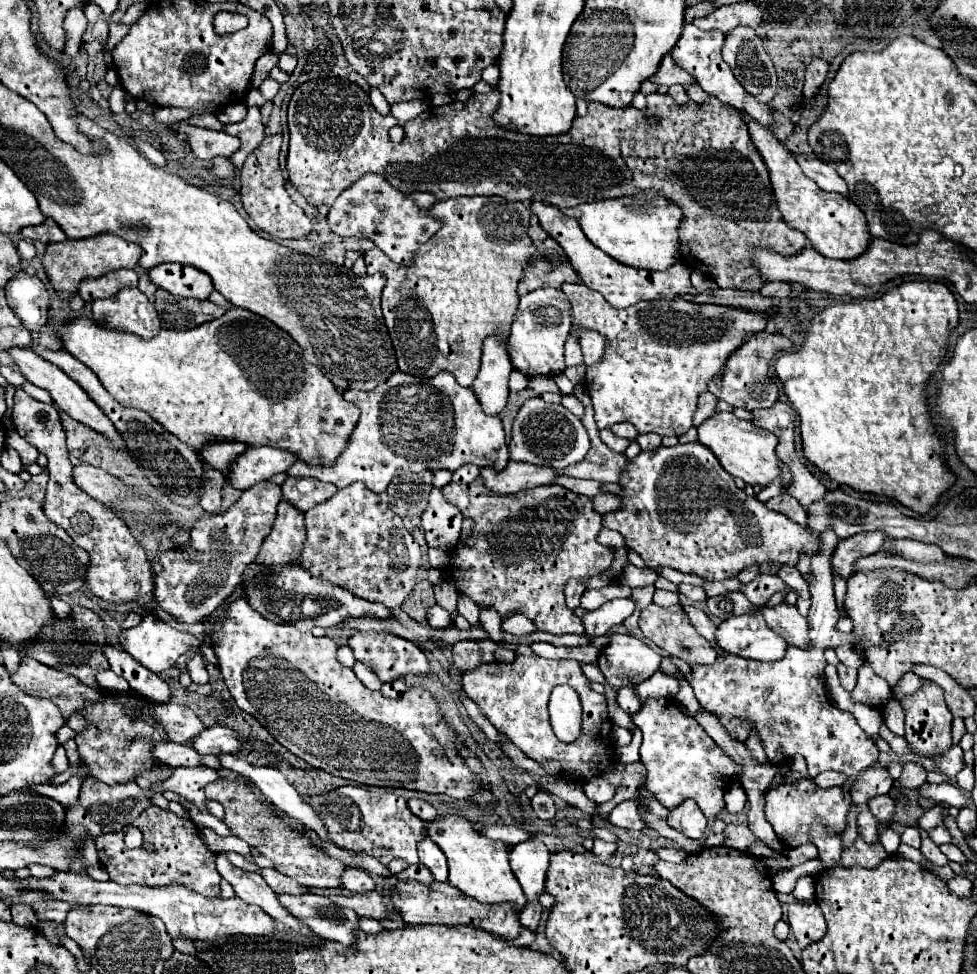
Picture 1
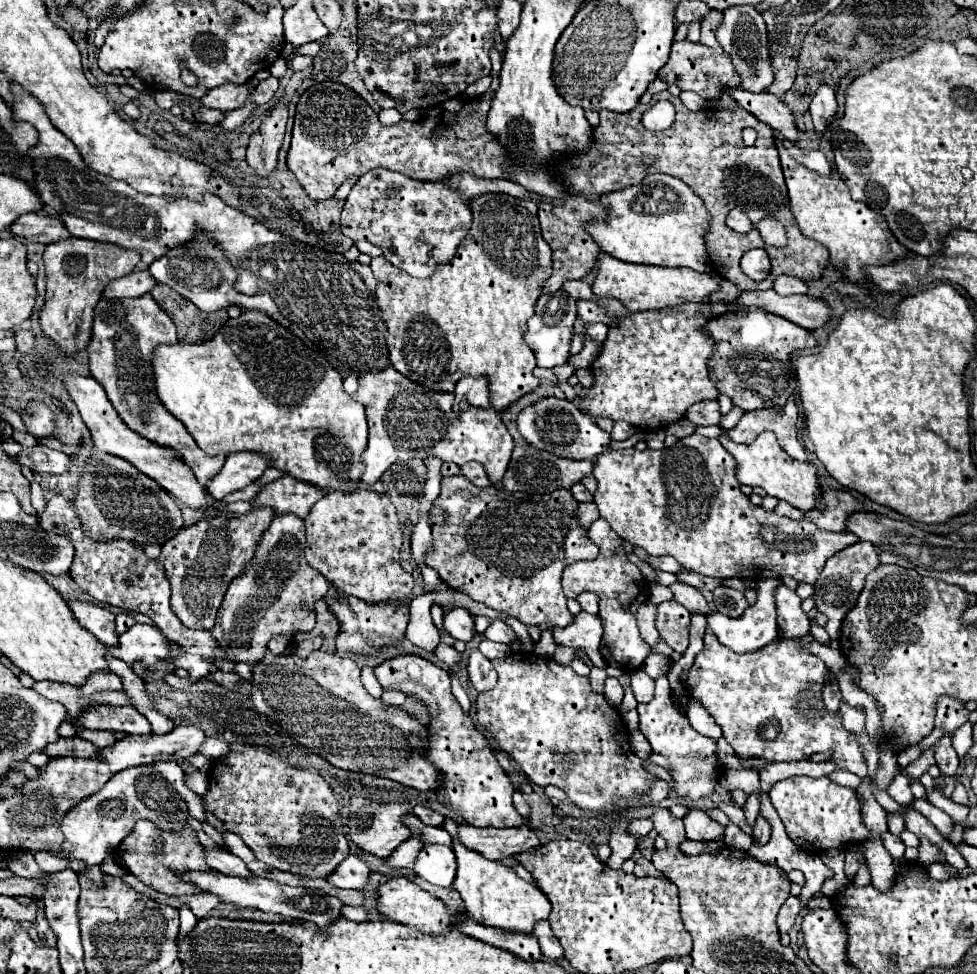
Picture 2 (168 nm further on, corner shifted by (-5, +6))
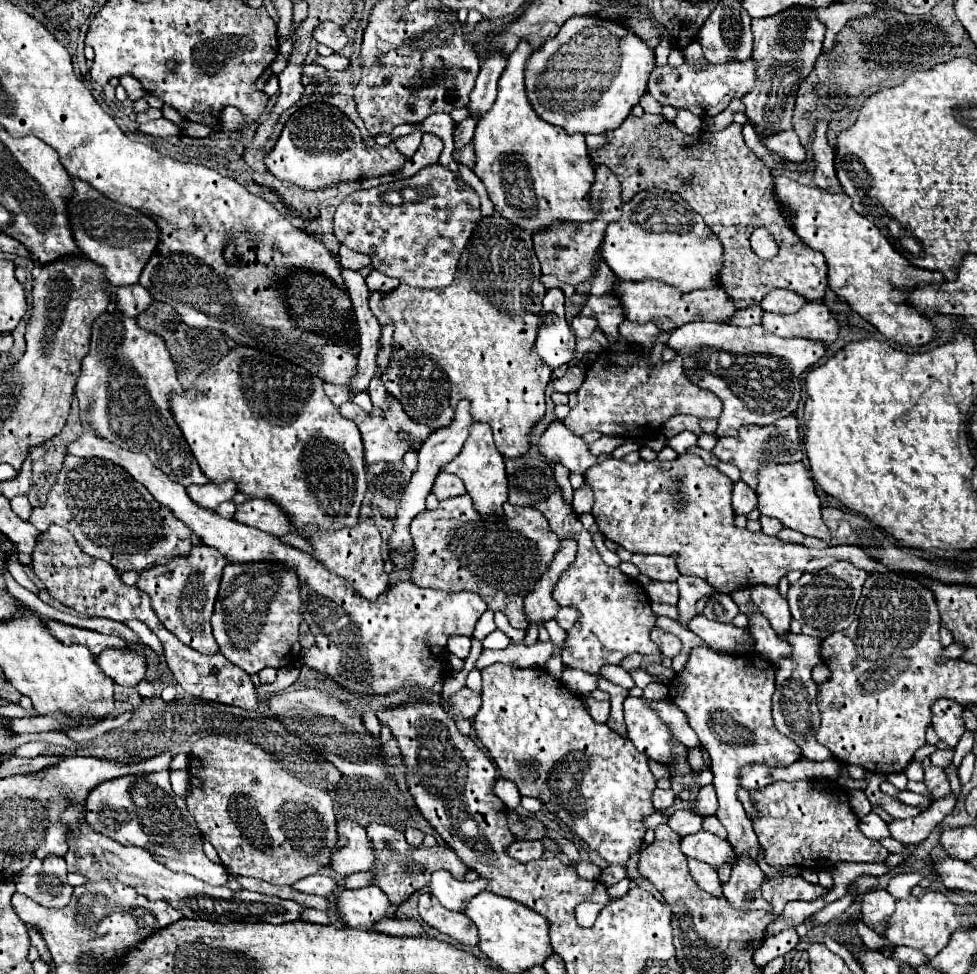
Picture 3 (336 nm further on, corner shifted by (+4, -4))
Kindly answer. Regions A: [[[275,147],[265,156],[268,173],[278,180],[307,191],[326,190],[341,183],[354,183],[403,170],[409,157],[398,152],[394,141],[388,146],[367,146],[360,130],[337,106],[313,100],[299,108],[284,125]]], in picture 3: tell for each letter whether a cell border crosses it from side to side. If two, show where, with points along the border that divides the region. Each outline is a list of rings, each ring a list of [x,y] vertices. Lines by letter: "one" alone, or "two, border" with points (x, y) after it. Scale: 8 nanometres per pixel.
A: one

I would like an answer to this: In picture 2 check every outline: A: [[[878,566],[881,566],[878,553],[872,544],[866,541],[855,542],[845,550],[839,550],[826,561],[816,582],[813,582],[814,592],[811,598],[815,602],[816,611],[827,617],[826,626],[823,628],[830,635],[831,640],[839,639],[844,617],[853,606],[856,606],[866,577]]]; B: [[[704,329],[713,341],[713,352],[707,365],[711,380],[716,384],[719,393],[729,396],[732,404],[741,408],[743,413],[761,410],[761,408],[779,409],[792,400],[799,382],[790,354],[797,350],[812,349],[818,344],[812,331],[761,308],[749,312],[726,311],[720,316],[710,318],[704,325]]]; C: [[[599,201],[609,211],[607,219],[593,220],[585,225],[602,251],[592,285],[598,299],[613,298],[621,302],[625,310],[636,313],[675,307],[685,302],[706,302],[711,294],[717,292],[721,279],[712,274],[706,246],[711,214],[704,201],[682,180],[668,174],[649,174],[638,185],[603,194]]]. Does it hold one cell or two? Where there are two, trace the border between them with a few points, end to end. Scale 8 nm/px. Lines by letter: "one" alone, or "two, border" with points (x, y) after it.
A: one
B: one
C: two, border (602, 252), (625, 262), (656, 266), (686, 266), (696, 271), (711, 273)

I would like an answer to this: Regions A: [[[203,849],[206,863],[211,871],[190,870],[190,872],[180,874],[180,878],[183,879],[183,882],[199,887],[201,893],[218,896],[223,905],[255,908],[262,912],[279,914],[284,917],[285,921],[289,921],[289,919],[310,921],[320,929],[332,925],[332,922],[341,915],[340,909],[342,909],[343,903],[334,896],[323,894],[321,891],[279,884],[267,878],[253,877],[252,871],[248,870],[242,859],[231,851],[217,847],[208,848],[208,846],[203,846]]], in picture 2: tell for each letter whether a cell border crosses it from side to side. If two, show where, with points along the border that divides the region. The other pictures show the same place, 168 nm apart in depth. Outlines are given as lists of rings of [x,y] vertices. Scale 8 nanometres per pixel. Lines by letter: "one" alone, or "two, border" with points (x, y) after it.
A: two, border (211, 871), (216, 870), (227, 875), (252, 877)

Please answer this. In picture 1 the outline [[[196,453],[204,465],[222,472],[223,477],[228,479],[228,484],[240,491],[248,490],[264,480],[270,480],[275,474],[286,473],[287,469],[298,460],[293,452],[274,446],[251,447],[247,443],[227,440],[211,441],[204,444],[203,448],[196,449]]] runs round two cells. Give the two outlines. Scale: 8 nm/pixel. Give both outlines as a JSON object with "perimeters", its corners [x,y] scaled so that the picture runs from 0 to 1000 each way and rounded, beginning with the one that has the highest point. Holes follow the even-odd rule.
{"perimeters":[[[[223,452],[209,456],[208,460],[201,461],[201,465],[209,477],[227,485],[228,490],[235,492],[236,477],[255,460],[258,459],[253,455]]],[[[260,458],[236,477],[233,497],[246,504],[254,503],[265,495],[276,493],[281,487],[293,486],[304,472],[300,464],[288,460]]]]}

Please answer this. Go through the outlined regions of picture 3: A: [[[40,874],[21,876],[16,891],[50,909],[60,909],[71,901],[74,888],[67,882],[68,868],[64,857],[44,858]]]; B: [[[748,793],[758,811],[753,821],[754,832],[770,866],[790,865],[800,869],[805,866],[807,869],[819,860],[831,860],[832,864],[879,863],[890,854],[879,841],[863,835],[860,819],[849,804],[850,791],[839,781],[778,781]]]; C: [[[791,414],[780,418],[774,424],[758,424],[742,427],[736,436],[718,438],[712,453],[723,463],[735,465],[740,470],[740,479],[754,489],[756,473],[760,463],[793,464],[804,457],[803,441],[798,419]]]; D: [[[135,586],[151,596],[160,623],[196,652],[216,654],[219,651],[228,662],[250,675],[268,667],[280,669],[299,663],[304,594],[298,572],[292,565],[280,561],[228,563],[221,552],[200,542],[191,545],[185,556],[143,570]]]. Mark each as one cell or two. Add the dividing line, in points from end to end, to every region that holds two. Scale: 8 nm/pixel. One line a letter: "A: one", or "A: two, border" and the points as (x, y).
A: one
B: one
C: one
D: two, border (228, 563), (222, 570), (217, 597), (210, 617), (211, 632), (219, 650)

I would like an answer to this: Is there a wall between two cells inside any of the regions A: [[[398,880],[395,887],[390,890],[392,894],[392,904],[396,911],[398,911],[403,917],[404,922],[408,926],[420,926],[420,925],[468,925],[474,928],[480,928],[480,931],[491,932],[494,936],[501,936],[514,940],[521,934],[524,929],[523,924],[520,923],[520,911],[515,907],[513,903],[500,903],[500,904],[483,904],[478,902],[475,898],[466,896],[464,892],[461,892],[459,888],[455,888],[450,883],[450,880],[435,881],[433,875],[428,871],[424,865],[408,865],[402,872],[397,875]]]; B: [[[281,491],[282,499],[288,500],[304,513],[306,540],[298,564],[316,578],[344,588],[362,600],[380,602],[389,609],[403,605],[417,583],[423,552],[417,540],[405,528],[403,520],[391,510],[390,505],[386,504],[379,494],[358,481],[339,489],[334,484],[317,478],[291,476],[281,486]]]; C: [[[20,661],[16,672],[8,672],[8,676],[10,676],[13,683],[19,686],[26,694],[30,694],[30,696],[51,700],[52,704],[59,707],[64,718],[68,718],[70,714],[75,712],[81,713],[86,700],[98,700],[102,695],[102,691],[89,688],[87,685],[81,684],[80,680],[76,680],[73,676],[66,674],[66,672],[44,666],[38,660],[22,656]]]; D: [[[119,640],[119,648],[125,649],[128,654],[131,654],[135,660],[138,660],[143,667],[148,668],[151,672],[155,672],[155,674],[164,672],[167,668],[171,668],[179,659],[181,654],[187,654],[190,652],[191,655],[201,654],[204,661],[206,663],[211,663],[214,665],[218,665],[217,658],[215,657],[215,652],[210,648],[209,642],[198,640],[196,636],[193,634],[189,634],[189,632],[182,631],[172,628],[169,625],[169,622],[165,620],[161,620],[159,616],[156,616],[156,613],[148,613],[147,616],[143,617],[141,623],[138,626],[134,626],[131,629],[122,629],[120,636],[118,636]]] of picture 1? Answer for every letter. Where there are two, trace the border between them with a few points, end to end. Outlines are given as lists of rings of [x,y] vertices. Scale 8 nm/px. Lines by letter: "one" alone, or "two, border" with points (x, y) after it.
A: two, border (433, 880), (426, 884), (416, 879), (400, 881)
B: two, border (340, 489), (327, 499), (316, 503), (303, 512)
C: one
D: one

